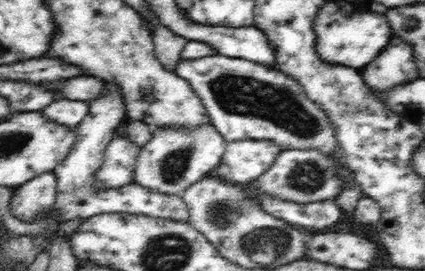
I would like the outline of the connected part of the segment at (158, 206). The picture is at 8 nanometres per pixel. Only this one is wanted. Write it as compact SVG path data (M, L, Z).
M108 81L106 89L97 98L88 101L87 116L76 126L76 141L73 148L65 160L52 170L57 179L56 201L52 208L60 222L105 213L129 213L188 222L190 210L180 195L163 194L139 184L111 189L95 185L95 173L103 164L105 148L127 120L122 89L115 81Z

